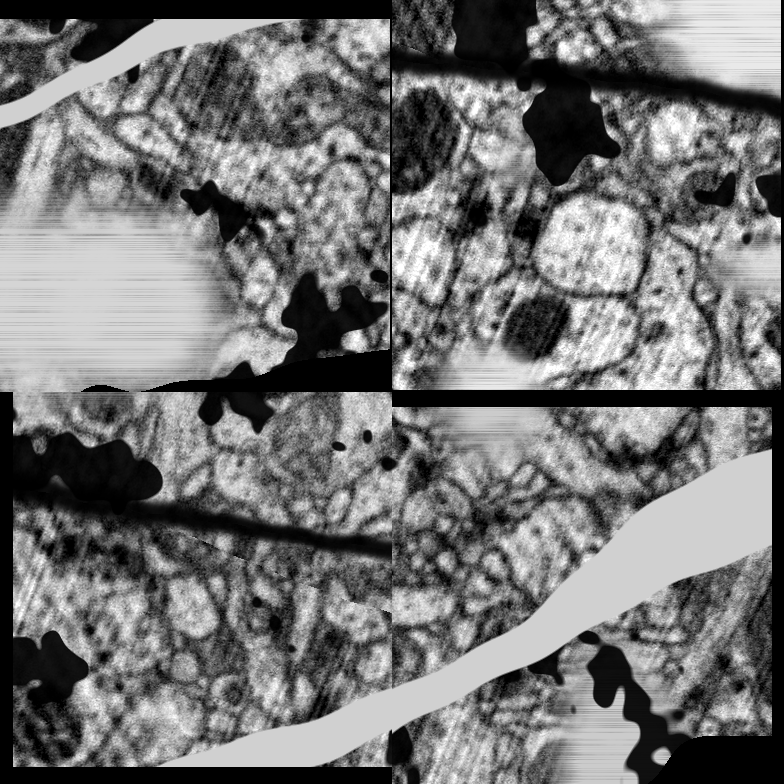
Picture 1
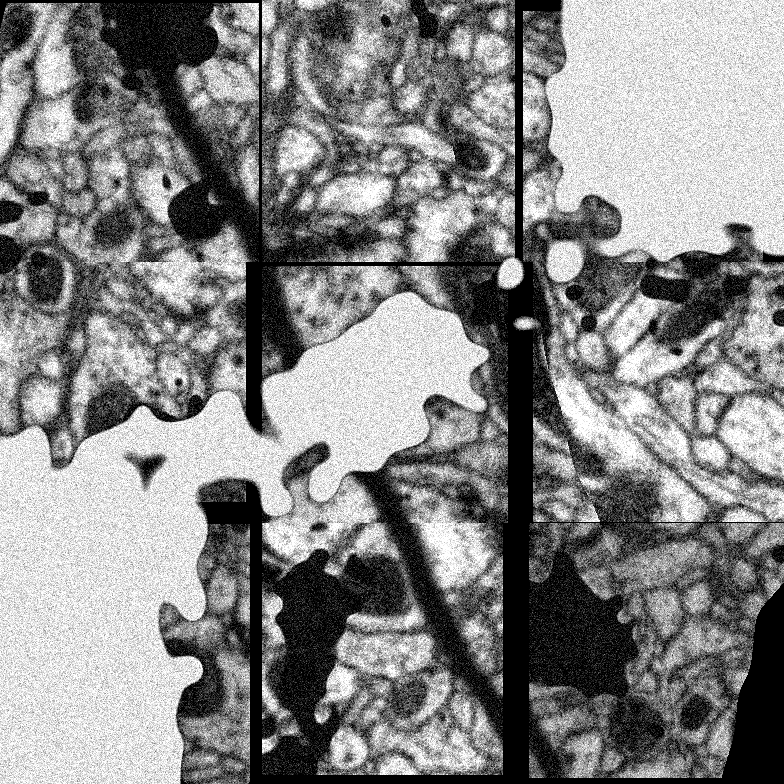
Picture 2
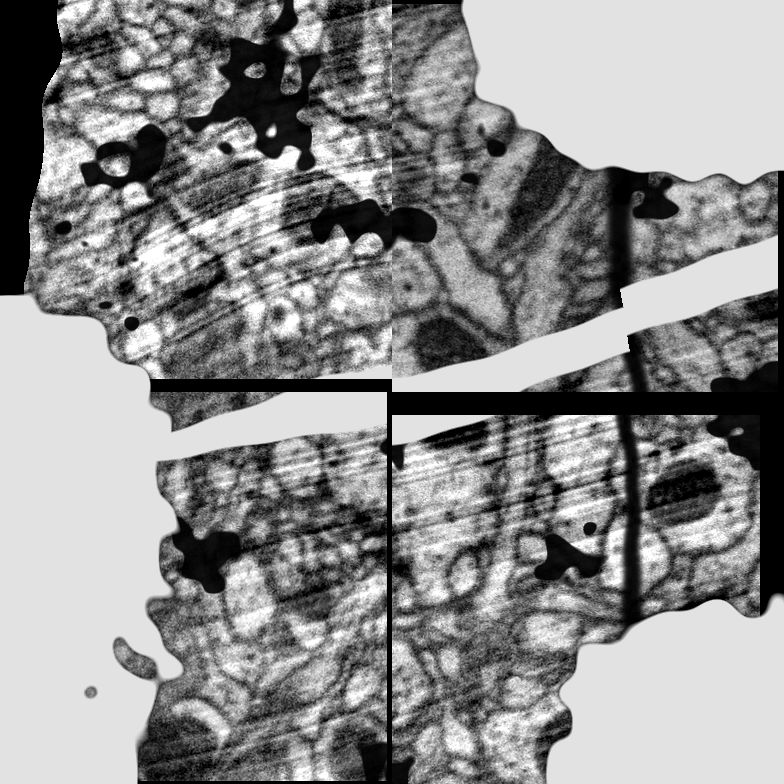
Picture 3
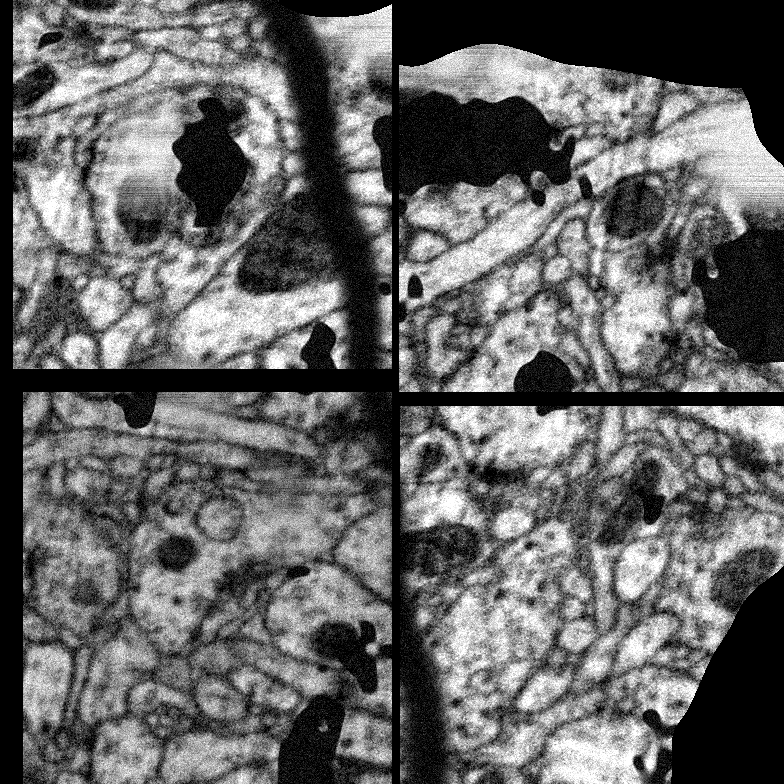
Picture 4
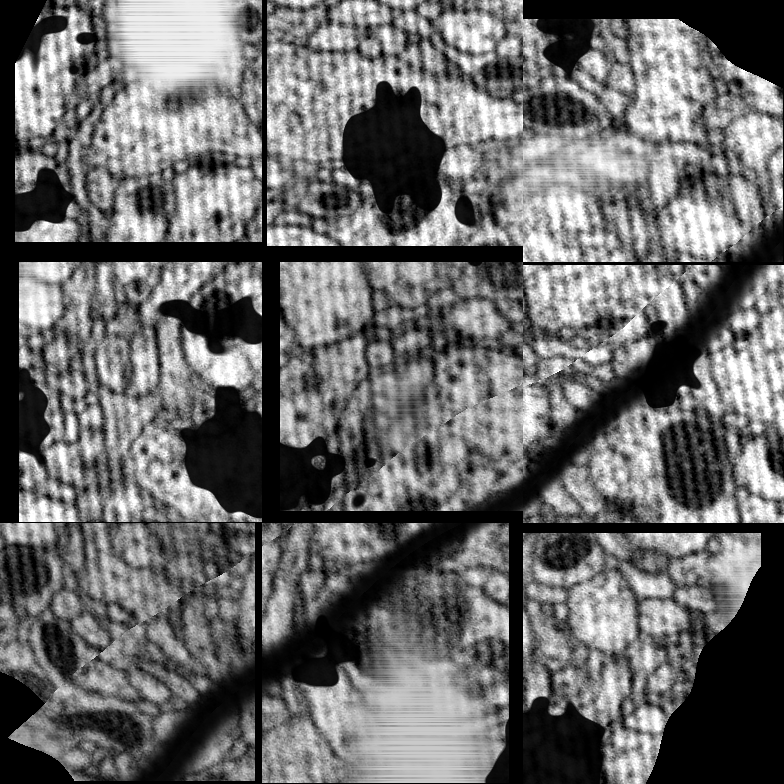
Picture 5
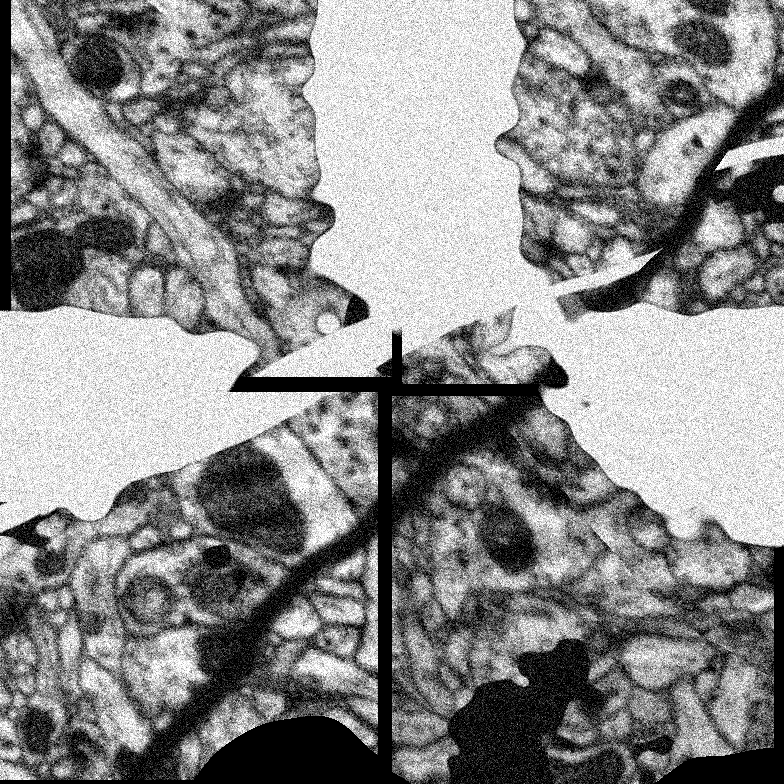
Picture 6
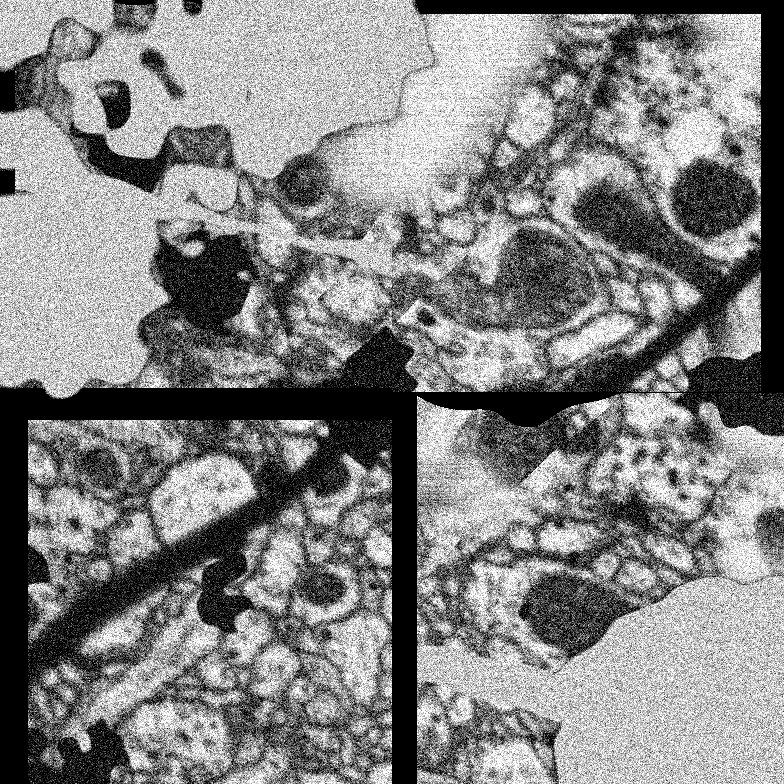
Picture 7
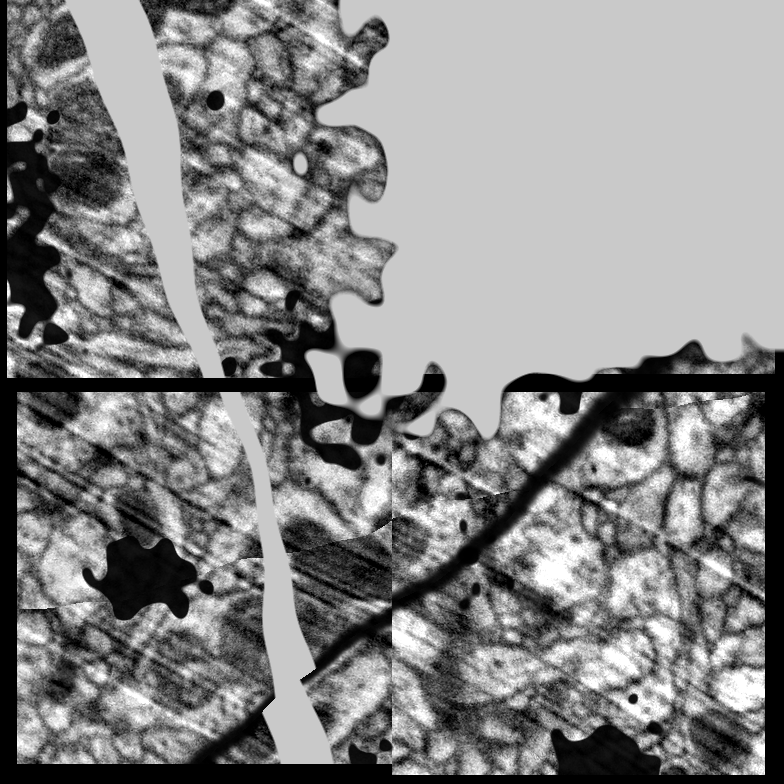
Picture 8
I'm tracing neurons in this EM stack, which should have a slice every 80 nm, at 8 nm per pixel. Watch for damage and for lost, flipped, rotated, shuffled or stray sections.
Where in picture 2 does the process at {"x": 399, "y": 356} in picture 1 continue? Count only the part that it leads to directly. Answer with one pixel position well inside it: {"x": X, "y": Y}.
{"x": 415, "y": 700}

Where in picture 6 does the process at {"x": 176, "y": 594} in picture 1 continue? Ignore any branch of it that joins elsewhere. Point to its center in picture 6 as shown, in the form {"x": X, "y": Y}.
{"x": 185, "y": 298}

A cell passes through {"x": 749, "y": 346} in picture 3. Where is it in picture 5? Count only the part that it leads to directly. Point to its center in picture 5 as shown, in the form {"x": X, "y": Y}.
{"x": 144, "y": 371}

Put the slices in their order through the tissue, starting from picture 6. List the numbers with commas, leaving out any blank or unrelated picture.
6, 4, 5, 8, 2, 7, 1, 3

